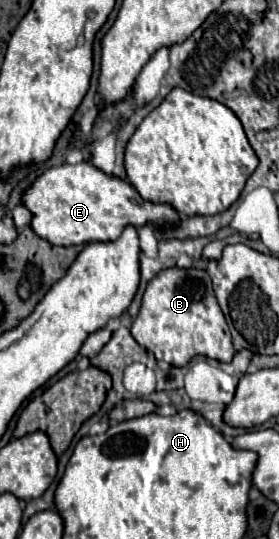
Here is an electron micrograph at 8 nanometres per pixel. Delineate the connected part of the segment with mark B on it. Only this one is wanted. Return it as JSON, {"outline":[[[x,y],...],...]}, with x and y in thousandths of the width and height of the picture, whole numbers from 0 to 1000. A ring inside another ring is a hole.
{"outline":[[[602,497],[602,501],[573,505],[552,519],[538,519],[516,557],[509,557],[502,583],[473,605],[473,623],[487,627],[487,635],[509,646],[545,653],[559,660],[559,668],[588,668],[609,679],[667,679],[695,660],[746,660],[746,664],[767,664],[789,672],[824,672],[839,660],[832,623],[824,623],[817,601],[810,601],[810,590],[774,560],[760,523],[753,523],[753,512],[738,508],[738,501]]]}

